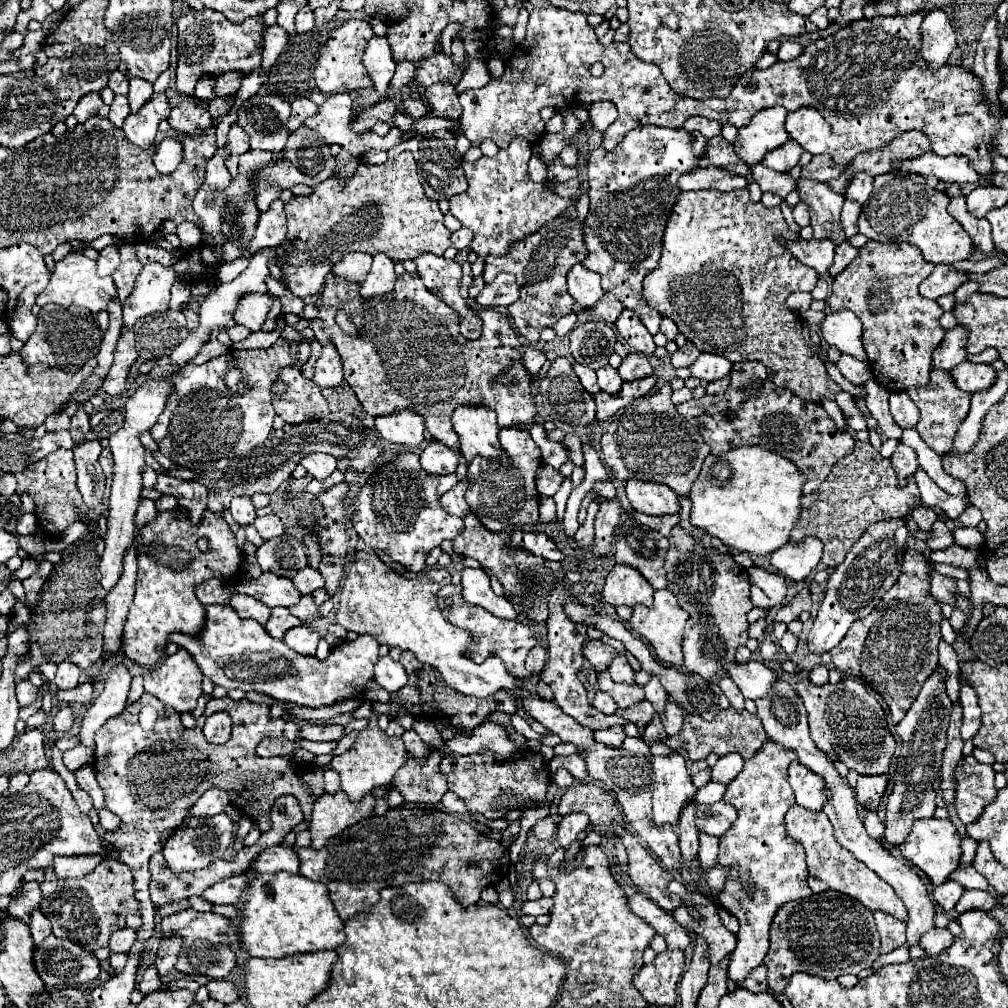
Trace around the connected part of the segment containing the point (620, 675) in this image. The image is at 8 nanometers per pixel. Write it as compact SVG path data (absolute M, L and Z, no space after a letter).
M618 654L618 656L612 660L612 664L608 666L608 672L610 672L610 676L612 676L614 682L636 684L636 682L634 682L634 670L630 668L630 664L628 664L628 660L626 660L624 654Z

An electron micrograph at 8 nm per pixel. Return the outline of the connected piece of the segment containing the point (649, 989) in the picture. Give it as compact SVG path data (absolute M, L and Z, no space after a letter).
M666 950L658 954L652 964L646 964L634 976L634 986L650 1004L676 1006L678 982L682 972L684 972L684 952Z

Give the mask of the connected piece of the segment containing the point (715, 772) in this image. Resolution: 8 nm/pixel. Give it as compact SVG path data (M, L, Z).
M726 754L720 756L718 762L712 766L712 782L722 782L728 784L734 776L738 776L738 772L744 766L744 758L738 754Z

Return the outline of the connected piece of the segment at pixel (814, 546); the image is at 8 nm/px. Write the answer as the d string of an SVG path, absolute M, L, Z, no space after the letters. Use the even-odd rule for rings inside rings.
M804 538L798 544L786 544L778 552L772 552L772 566L784 578L794 582L804 580L822 558L822 542L818 538Z

